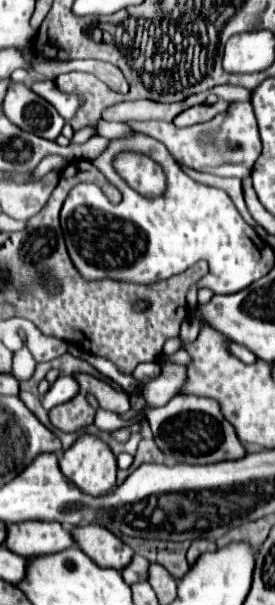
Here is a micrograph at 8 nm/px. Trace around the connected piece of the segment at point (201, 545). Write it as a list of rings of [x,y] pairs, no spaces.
[[[194,540],[194,542],[190,544],[190,548],[188,548],[188,562],[194,564],[196,558],[198,558],[202,552],[212,552],[212,550],[216,550],[216,544],[214,544],[214,542],[210,542],[210,540]]]

